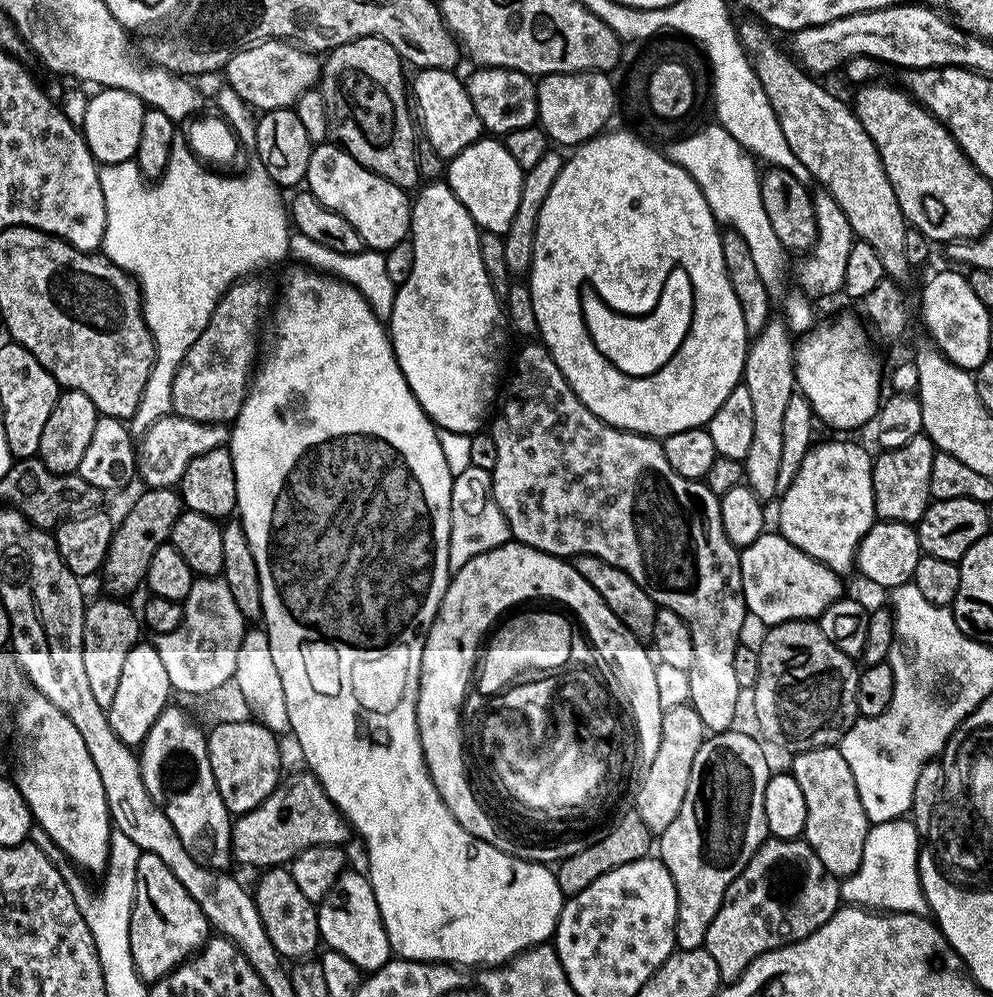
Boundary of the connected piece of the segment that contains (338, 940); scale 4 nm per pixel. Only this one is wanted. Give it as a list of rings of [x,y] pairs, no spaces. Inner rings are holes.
[[[346,870],[334,882],[332,889],[318,904],[318,926],[320,939],[331,951],[346,954],[354,966],[371,974],[379,970],[393,955],[392,947],[374,898],[372,883],[363,871]]]

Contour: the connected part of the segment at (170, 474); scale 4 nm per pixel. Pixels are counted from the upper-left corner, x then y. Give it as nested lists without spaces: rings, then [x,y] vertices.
[[[175,414],[162,417],[154,426],[150,426],[139,437],[136,466],[139,479],[150,488],[170,488],[179,485],[182,474],[186,474],[186,466],[198,454],[206,454],[206,450],[225,447],[230,440],[228,424],[207,424],[194,422]]]

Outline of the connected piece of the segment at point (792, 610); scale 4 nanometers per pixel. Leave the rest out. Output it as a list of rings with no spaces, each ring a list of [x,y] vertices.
[[[765,530],[740,553],[740,577],[744,607],[764,626],[785,624],[791,620],[815,621],[833,602],[845,595],[841,577],[833,568],[810,558],[779,531]]]

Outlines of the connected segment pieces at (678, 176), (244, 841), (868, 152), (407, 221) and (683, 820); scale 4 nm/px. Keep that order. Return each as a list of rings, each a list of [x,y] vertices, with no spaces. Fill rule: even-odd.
[[[605,131],[603,134],[594,136],[590,140],[585,140],[583,144],[575,149],[576,152],[564,161],[562,174],[554,178],[554,186],[550,186],[550,194],[546,194],[546,202],[542,202],[542,210],[538,214],[538,226],[534,234],[534,258],[530,275],[526,283],[528,289],[532,291],[532,301],[534,302],[534,314],[537,315],[537,326],[539,328],[539,339],[542,341],[548,353],[554,358],[558,370],[566,378],[566,382],[578,394],[578,398],[591,410],[598,418],[602,418],[606,423],[613,424],[616,428],[622,428],[625,432],[639,432],[641,436],[651,436],[653,438],[663,438],[670,434],[678,434],[678,430],[690,430],[691,428],[703,428],[710,418],[730,398],[730,390],[734,390],[737,384],[741,383],[744,375],[744,363],[748,357],[748,345],[750,337],[746,330],[746,322],[742,318],[742,306],[738,302],[738,294],[734,294],[734,286],[728,275],[726,262],[722,262],[722,235],[721,225],[717,224],[698,182],[682,170],[659,147],[653,146],[647,140],[641,140],[635,131],[612,132]],[[681,267],[689,275],[693,288],[693,312],[690,332],[679,350],[673,354],[673,358],[661,366],[658,370],[653,370],[650,374],[626,374],[626,370],[615,364],[611,356],[603,352],[598,343],[592,342],[592,336],[588,334],[588,328],[584,326],[582,320],[582,294],[578,294],[578,284],[576,280],[600,280],[600,294],[608,296],[608,304],[634,304],[640,300],[646,300],[646,294],[656,288],[656,280],[664,280],[664,271],[674,270]]]
[[[301,770],[285,779],[254,810],[235,817],[232,826],[232,858],[255,870],[287,865],[302,850],[315,844],[347,845],[350,825],[313,772]]]
[[[748,18],[738,28],[740,45],[748,53],[752,68],[756,72],[758,82],[762,82],[762,90],[766,90],[766,98],[770,98],[770,106],[774,106],[774,114],[778,118],[778,126],[782,126],[782,134],[798,162],[810,170],[813,181],[821,184],[823,191],[842,206],[842,214],[846,214],[846,222],[850,222],[852,234],[856,240],[874,246],[878,258],[882,261],[884,275],[887,279],[903,282],[908,276],[910,265],[906,258],[906,230],[909,225],[898,206],[898,198],[894,194],[894,186],[890,186],[890,178],[886,178],[886,170],[882,166],[882,158],[874,146],[874,142],[857,118],[855,111],[848,108],[832,92],[823,88],[819,79],[805,72],[787,51],[784,52],[772,41],[773,33],[761,21]]]
[[[335,142],[317,144],[310,154],[306,188],[322,202],[330,206],[364,239],[369,249],[385,253],[398,246],[398,242],[409,239],[412,226],[412,200],[409,193],[394,182],[374,174],[362,162],[358,162]]]
[[[736,731],[718,732],[704,739],[698,755],[694,757],[694,770],[690,770],[690,786],[686,786],[682,810],[678,810],[678,818],[674,818],[674,822],[670,822],[670,826],[666,826],[666,830],[658,836],[659,859],[663,860],[666,870],[670,870],[670,878],[674,878],[676,887],[677,949],[703,945],[706,930],[714,914],[718,914],[730,882],[742,874],[746,862],[754,858],[769,835],[764,795],[770,769],[764,757],[765,745],[755,735],[747,736]]]

